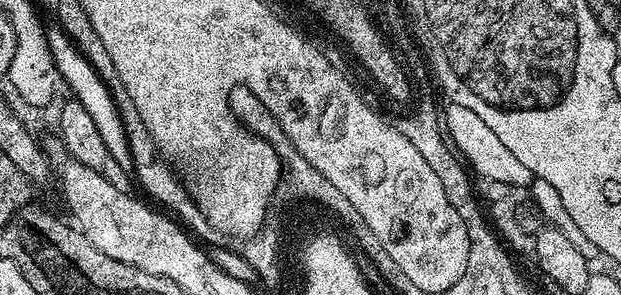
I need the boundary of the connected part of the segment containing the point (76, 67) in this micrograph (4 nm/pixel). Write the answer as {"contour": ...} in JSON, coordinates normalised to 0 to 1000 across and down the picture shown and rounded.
{"contour":[[[79,68],[72,81],[72,98],[77,159],[84,176],[85,214],[92,227],[95,264],[105,292],[110,288],[118,332],[126,336],[135,369],[147,386],[148,410],[153,414],[155,437],[161,441],[161,464],[166,468],[167,492],[174,502],[182,563],[187,559],[196,590],[214,603],[217,597],[217,549],[213,546],[211,498],[205,485],[205,451],[177,305],[167,288],[166,268],[155,247],[150,220],[114,139],[92,68]]]}

